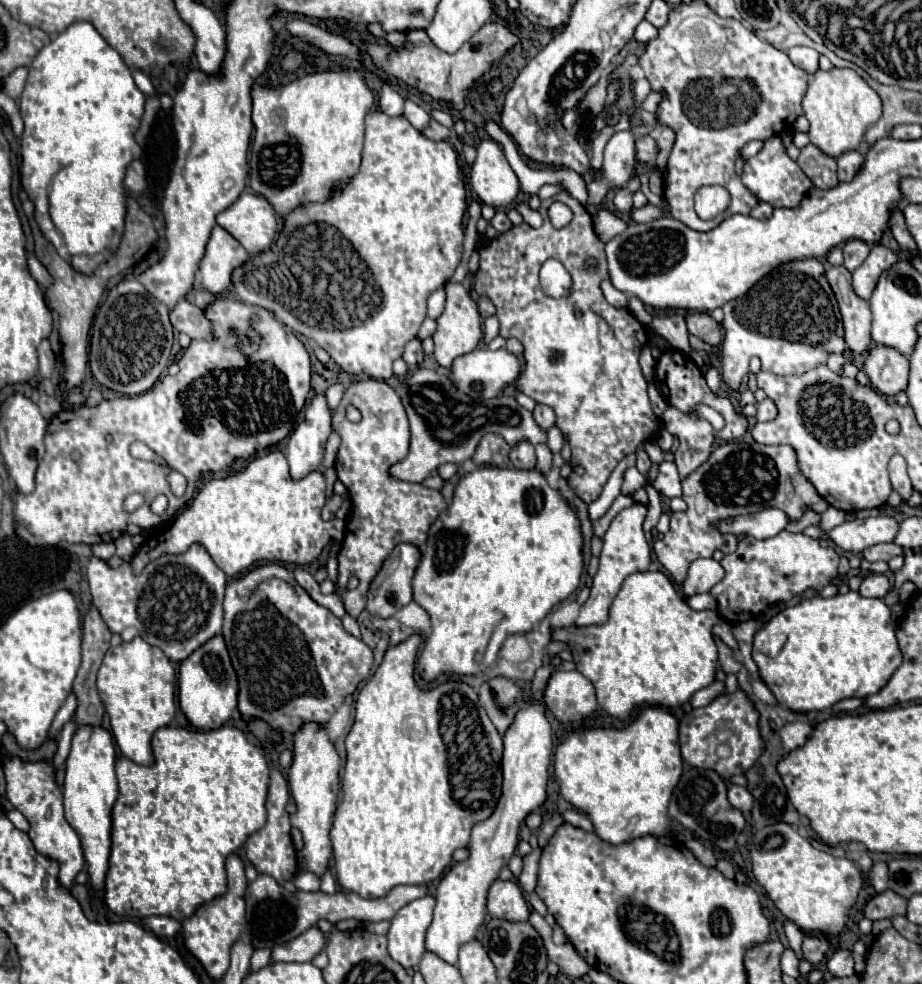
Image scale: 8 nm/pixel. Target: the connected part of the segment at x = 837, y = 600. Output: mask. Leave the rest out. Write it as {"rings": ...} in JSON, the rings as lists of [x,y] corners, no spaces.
{"rings":[[[847,592],[833,598],[815,596],[779,612],[755,634],[753,660],[781,706],[811,712],[845,698],[877,694],[901,666],[903,656],[885,600]]]}

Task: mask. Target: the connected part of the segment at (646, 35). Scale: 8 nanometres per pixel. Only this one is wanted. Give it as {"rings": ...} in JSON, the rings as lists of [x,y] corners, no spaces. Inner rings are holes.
{"rings":[[[643,20],[639,26],[637,26],[637,30],[635,30],[635,40],[637,42],[649,42],[649,40],[653,40],[657,36],[657,28],[653,26],[653,24],[649,24],[647,20]]]}

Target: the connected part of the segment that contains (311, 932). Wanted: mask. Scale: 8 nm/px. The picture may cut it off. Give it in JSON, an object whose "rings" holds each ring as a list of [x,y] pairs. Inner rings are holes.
{"rings":[[[309,928],[301,936],[293,938],[287,944],[281,944],[271,950],[273,962],[311,962],[323,948],[325,936],[317,928]]]}

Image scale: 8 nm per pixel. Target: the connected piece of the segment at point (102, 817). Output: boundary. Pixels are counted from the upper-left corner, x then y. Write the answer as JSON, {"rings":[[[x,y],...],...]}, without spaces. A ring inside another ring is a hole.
{"rings":[[[79,726],[75,730],[71,752],[65,762],[67,768],[65,784],[63,784],[65,818],[81,838],[89,880],[97,898],[103,898],[103,890],[105,890],[105,876],[111,854],[111,808],[119,796],[117,778],[115,778],[115,760],[117,760],[115,744],[105,728]]]}

